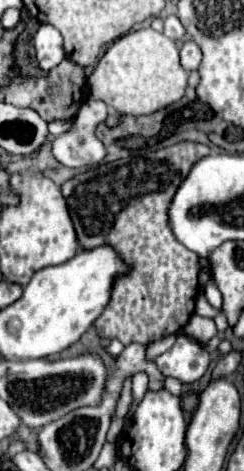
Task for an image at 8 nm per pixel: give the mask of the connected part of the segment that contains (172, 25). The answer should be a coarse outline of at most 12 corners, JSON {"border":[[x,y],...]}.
{"border":[[177,16],[165,18],[165,34],[171,40],[181,40],[185,28]]}

